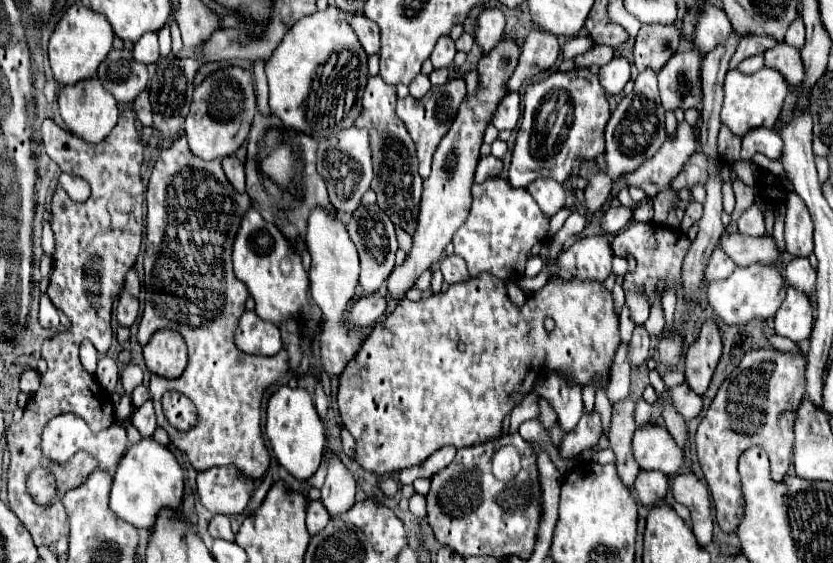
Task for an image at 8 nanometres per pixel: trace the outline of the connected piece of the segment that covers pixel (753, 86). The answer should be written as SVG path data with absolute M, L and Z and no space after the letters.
M762 67L758 73L752 75L742 75L736 69L728 71L724 81L724 105L720 119L738 137L742 137L748 129L754 127L770 127L780 117L786 93L788 93L788 83L782 77L782 73L778 73L776 69Z

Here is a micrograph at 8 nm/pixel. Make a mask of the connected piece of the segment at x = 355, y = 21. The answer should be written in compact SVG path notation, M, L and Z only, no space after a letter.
M356 13L350 21L350 27L358 35L358 39L360 39L362 47L368 55L378 53L378 49L380 49L380 29L374 21L366 19L366 15L362 15L362 13Z

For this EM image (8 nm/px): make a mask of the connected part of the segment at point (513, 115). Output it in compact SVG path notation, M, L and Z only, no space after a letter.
M508 93L496 107L494 127L498 131L504 131L504 129L512 131L518 123L518 117L520 117L520 95L518 93Z

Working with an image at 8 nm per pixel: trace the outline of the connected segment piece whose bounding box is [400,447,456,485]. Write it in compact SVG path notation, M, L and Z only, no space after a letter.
M442 447L438 453L430 455L422 465L400 471L400 481L406 485L406 483L412 483L414 479L431 478L438 471L444 469L454 459L454 455L456 455L454 447Z

